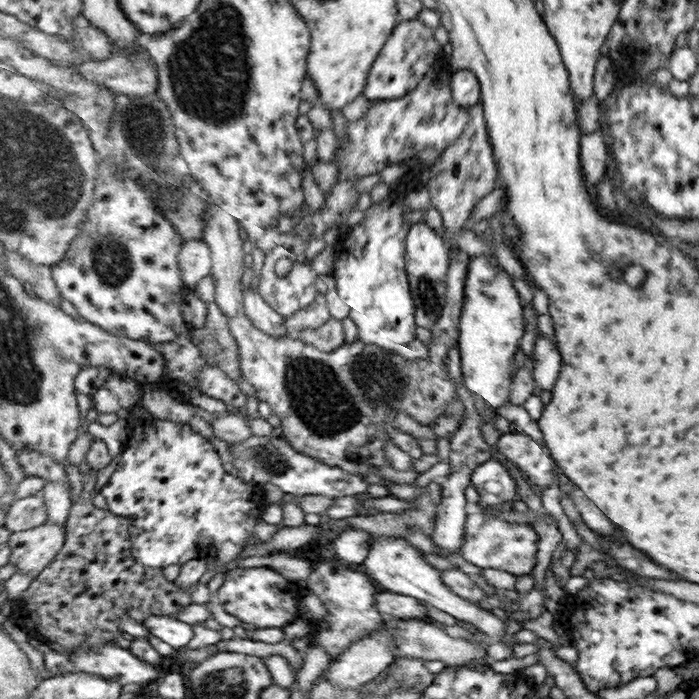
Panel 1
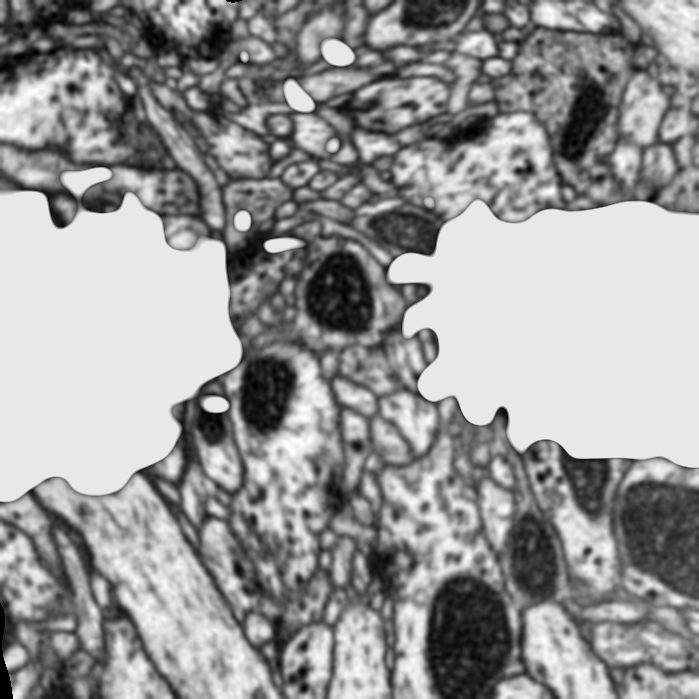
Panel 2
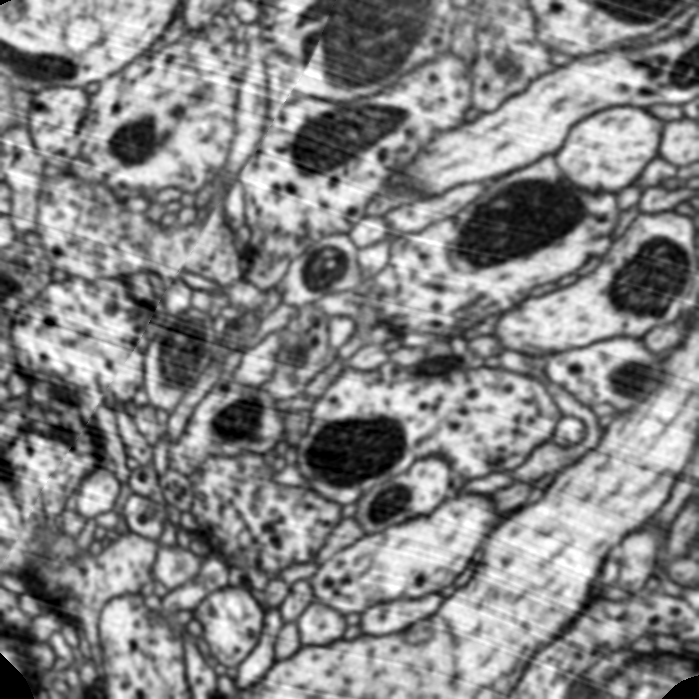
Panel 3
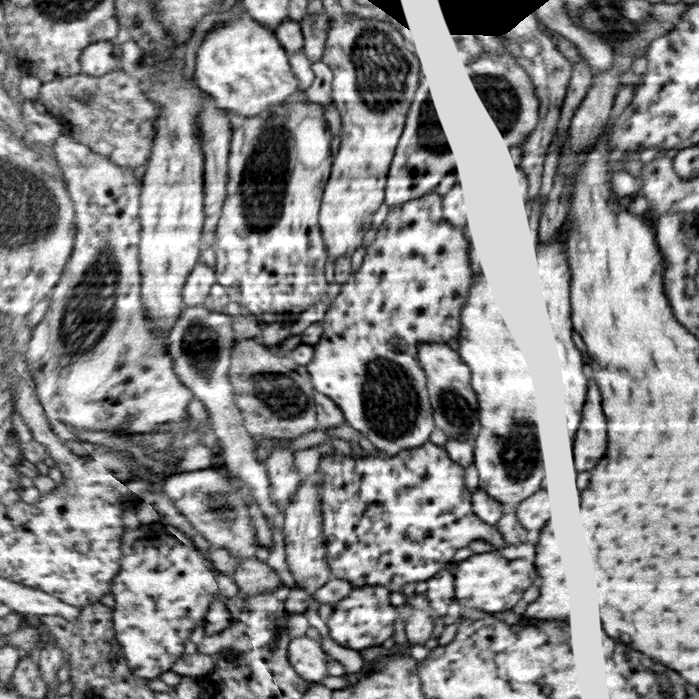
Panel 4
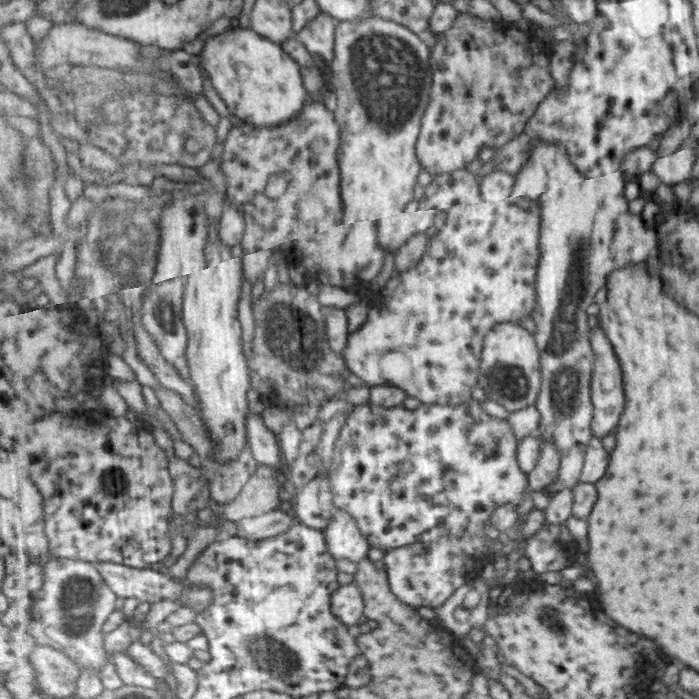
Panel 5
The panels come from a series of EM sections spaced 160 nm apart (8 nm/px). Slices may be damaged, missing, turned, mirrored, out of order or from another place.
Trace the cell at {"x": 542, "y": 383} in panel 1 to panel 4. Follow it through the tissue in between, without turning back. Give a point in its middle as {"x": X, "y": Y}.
{"x": 591, "y": 446}

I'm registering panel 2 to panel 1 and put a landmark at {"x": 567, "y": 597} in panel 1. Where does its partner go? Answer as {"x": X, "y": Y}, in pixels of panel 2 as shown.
{"x": 115, "y": 139}

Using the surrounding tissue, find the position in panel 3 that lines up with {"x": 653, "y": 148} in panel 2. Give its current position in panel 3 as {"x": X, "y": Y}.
{"x": 0, "y": 209}

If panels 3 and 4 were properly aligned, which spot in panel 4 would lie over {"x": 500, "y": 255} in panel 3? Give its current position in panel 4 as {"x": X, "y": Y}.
{"x": 280, "y": 191}

